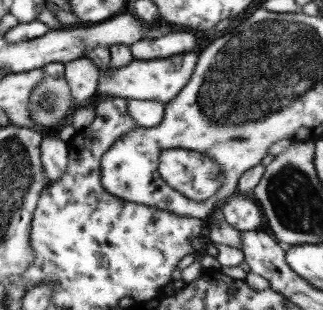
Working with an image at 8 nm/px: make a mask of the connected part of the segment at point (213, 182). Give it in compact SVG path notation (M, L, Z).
M162 149L157 171L168 187L193 201L205 201L223 185L216 161L198 151Z

